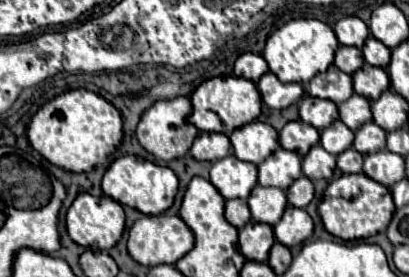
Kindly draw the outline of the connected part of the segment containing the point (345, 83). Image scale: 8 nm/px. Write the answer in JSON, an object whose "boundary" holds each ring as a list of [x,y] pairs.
{"boundary":[[[329,66],[321,76],[315,76],[309,82],[309,94],[315,98],[327,98],[335,104],[345,102],[353,94],[351,76],[341,72],[337,66]]]}

